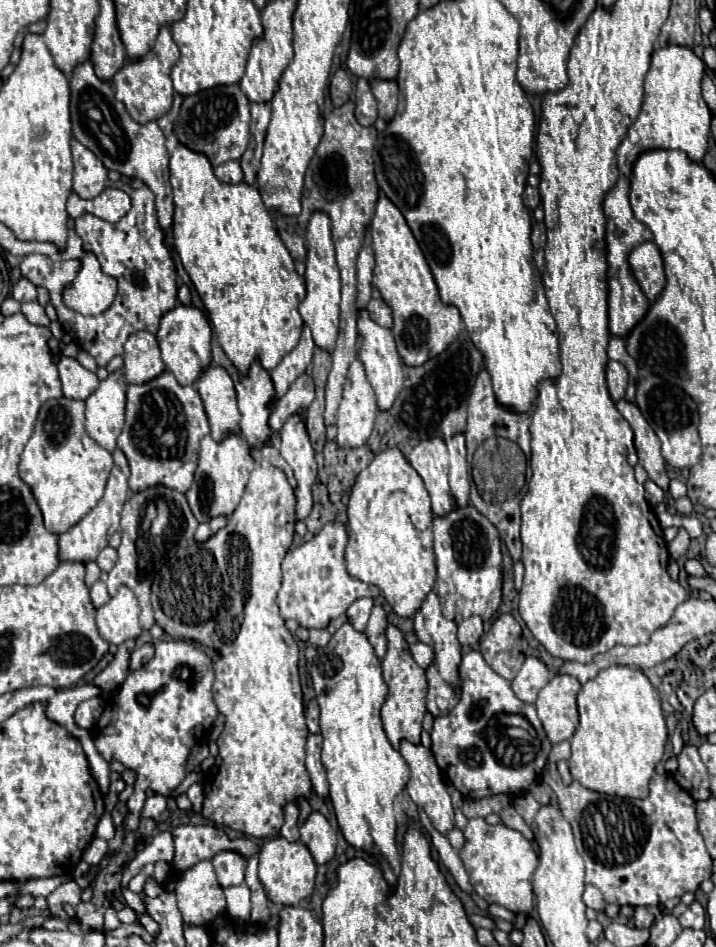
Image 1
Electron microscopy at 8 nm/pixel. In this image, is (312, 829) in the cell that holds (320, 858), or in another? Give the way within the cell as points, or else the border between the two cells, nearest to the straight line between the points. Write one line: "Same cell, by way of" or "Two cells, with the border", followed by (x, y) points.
Same cell, by way of (325, 838)

